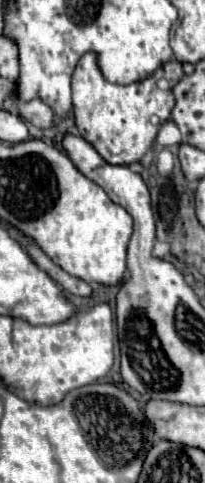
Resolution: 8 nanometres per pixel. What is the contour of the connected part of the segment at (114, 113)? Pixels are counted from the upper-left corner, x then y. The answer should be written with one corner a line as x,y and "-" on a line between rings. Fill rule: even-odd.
85,53
75,67
73,73
73,113
79,135
89,141
97,153
111,165
131,165
139,163
143,155
153,147
159,127
169,119
171,109
175,105
173,99
173,81
175,85
183,77
183,69
179,61
171,61
161,65
155,75
131,83
131,85
115,85
109,83
99,67
95,53
-
161,79
169,81
169,89
165,91

